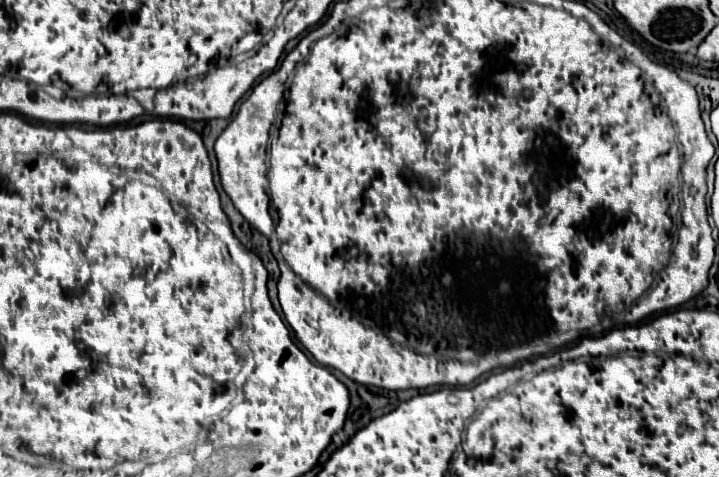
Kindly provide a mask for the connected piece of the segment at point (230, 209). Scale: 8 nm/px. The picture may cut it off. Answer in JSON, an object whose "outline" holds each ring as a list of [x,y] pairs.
{"outline":[[[216,177],[214,181],[216,181],[216,189],[218,189],[218,193],[220,193],[222,209],[224,209],[224,213],[228,215],[228,219],[230,219],[230,223],[232,223],[234,235],[242,241],[242,245],[244,245],[248,251],[252,251],[254,255],[258,255],[258,257],[262,259],[264,267],[266,267],[268,273],[270,273],[270,277],[268,277],[268,293],[270,293],[270,301],[272,301],[274,309],[278,311],[278,309],[280,309],[280,303],[278,303],[276,283],[278,283],[278,277],[280,277],[280,269],[278,269],[278,263],[276,263],[274,255],[272,255],[272,251],[270,251],[268,239],[266,239],[262,233],[258,233],[254,227],[250,227],[248,221],[234,209],[232,201],[226,197],[222,185],[218,183],[218,177]]]}

